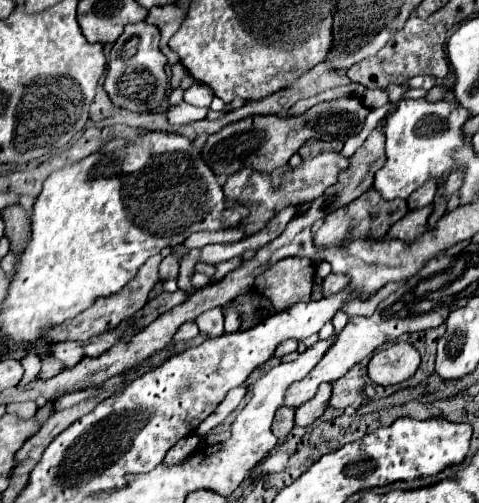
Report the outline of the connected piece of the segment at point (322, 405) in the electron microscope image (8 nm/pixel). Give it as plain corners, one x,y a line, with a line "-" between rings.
320,384
318,394
312,400
308,400
296,408
296,426
310,426
314,420
318,420
328,406
330,394
332,394
332,386

